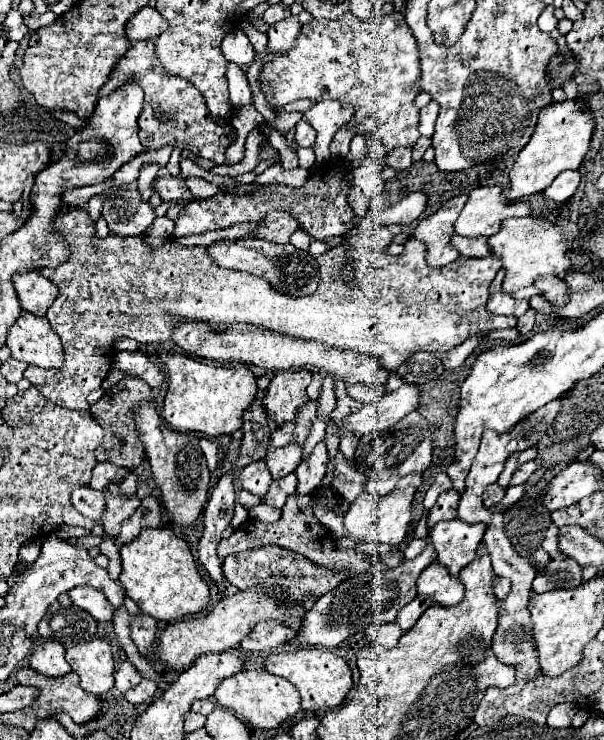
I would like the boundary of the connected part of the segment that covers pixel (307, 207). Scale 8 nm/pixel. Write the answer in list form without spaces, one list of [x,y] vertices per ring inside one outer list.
[[[331,158],[323,166],[311,172],[309,180],[301,188],[289,188],[283,184],[271,184],[271,186],[259,186],[251,194],[215,194],[205,200],[193,200],[183,206],[181,214],[175,220],[175,236],[187,236],[187,234],[203,234],[207,230],[219,230],[229,228],[233,224],[245,224],[245,222],[261,222],[265,218],[265,212],[269,208],[281,208],[287,212],[293,212],[297,220],[301,222],[301,228],[309,232],[313,240],[327,240],[333,236],[345,236],[355,226],[355,212],[349,206],[349,194],[353,184],[345,180],[349,174],[349,168],[345,166],[343,158]]]

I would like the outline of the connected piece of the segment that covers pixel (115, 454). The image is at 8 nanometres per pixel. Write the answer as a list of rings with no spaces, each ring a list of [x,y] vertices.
[[[125,376],[113,388],[109,388],[109,392],[99,402],[90,407],[90,414],[105,430],[105,436],[95,452],[97,462],[113,462],[113,464],[125,466],[125,468],[137,468],[141,464],[145,452],[137,438],[132,408],[135,404],[139,404],[151,396],[153,396],[153,390],[147,382],[143,382],[141,378],[135,378],[135,376]]]

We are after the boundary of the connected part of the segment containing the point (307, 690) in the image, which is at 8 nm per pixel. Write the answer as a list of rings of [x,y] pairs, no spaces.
[[[301,648],[301,650],[269,654],[265,660],[265,670],[269,674],[287,678],[301,694],[301,708],[311,710],[311,712],[337,708],[353,686],[349,664],[341,656],[337,656],[325,648]]]

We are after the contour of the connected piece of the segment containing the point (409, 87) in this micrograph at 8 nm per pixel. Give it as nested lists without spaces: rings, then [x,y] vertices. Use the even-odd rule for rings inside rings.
[[[351,12],[341,20],[311,20],[309,24],[301,26],[301,32],[295,38],[295,44],[289,52],[283,54],[265,54],[263,68],[259,74],[261,92],[265,94],[267,102],[273,108],[283,108],[285,104],[301,98],[309,100],[341,100],[355,108],[355,120],[361,122],[357,126],[359,134],[375,132],[381,136],[385,150],[397,146],[415,146],[419,140],[419,110],[415,108],[413,100],[417,96],[417,82],[421,78],[419,68],[419,52],[409,26],[403,20],[401,12],[393,12],[385,18],[373,18],[369,22],[361,22]]]

